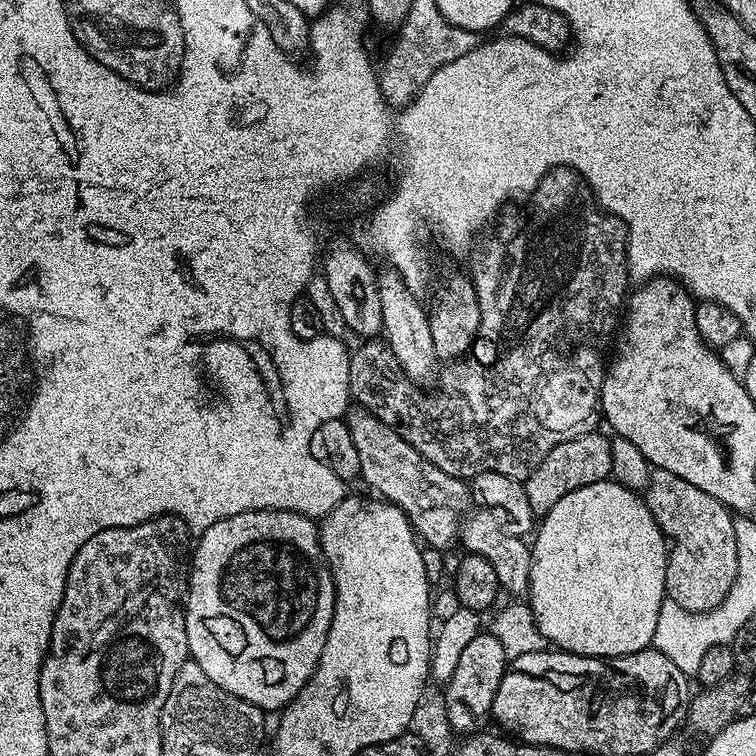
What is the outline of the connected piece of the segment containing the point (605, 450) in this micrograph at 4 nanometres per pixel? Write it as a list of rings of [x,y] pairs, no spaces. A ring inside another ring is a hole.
[[[591,430],[578,437],[570,438],[570,442],[562,442],[562,446],[554,446],[546,458],[538,463],[528,479],[523,481],[526,498],[530,500],[532,511],[537,514],[549,512],[554,502],[562,502],[566,494],[578,490],[582,486],[590,486],[594,482],[602,482],[612,475],[612,440],[604,437],[600,430]]]

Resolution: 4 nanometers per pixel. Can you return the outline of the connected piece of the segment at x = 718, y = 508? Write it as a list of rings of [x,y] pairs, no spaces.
[[[661,468],[653,471],[650,482],[642,495],[654,522],[658,522],[658,526],[664,532],[664,539],[669,543],[666,586],[664,587],[667,599],[678,602],[678,606],[682,606],[688,612],[705,614],[711,612],[726,598],[736,577],[738,550],[734,542],[733,513],[722,502],[718,502],[718,498],[710,498],[706,490],[698,490],[698,486],[690,486],[690,482],[678,478],[678,474],[670,474],[670,470]]]

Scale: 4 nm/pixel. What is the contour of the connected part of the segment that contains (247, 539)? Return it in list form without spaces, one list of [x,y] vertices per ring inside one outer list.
[[[267,508],[222,518],[199,533],[197,540],[200,541],[196,548],[194,544],[190,556],[184,601],[190,659],[202,666],[206,678],[210,678],[214,686],[222,686],[222,690],[258,706],[265,713],[287,708],[314,674],[326,646],[332,618],[334,600],[329,595],[329,585],[324,583],[316,588],[311,574],[303,572],[296,561],[296,556],[321,555],[317,521],[300,512],[277,512]]]

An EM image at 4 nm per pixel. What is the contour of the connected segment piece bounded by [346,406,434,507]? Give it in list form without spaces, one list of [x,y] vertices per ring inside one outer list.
[[[353,407],[347,413],[346,423],[357,447],[361,481],[364,480],[376,491],[373,493],[377,497],[387,500],[389,504],[401,507],[402,500],[406,498],[412,504],[420,492],[422,480],[434,478],[434,464],[425,460],[421,452],[414,450],[410,442],[406,442],[377,416],[371,416],[367,408]]]

